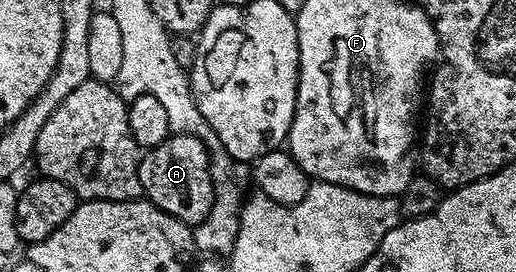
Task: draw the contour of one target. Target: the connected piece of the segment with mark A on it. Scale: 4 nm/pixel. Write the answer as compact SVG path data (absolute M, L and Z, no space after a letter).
M173 133L154 149L146 149L140 154L137 170L141 192L155 207L167 211L175 219L192 227L200 225L213 202L209 151L198 137L190 133Z

